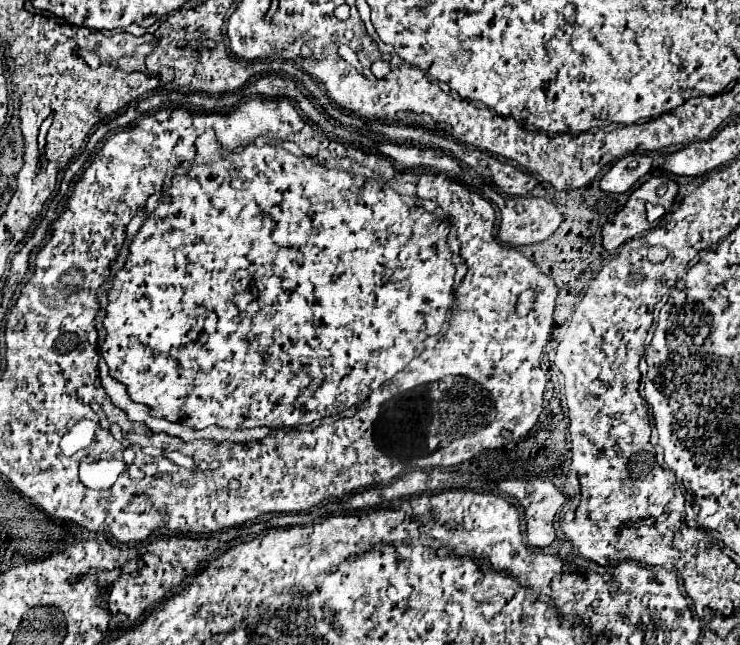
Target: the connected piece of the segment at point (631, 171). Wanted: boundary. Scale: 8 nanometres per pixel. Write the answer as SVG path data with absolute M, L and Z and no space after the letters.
M625 155L601 179L601 189L607 193L627 193L653 167L649 155Z

